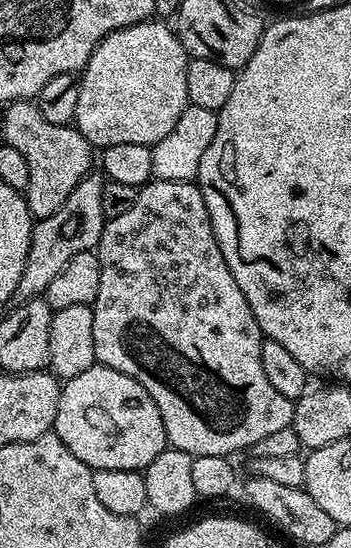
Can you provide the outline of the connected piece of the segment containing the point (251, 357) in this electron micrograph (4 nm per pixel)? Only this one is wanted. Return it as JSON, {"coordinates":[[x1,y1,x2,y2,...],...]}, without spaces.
{"coordinates":[[156,178,139,187,134,208,129,208,122,216,114,216,105,221,95,252,102,268,98,296,91,304,94,316,96,361,99,365,109,366,138,380,138,384,142,384,142,388,150,392,154,404,158,404,158,412,162,416,162,424,166,428,168,446,171,449,181,450,193,456,232,456,235,450,247,451,254,444,258,444,258,440,292,424,293,399,282,396,282,392,277,392,274,384,266,380,266,372,262,368,260,325,258,320,254,320,254,312,250,312,250,304,246,304,246,296,242,296,242,288,238,288,238,280,234,280,222,256,222,248,218,248,218,240,210,224,210,212,206,208,206,200,202,200,202,192,195,181,183,182]]}

